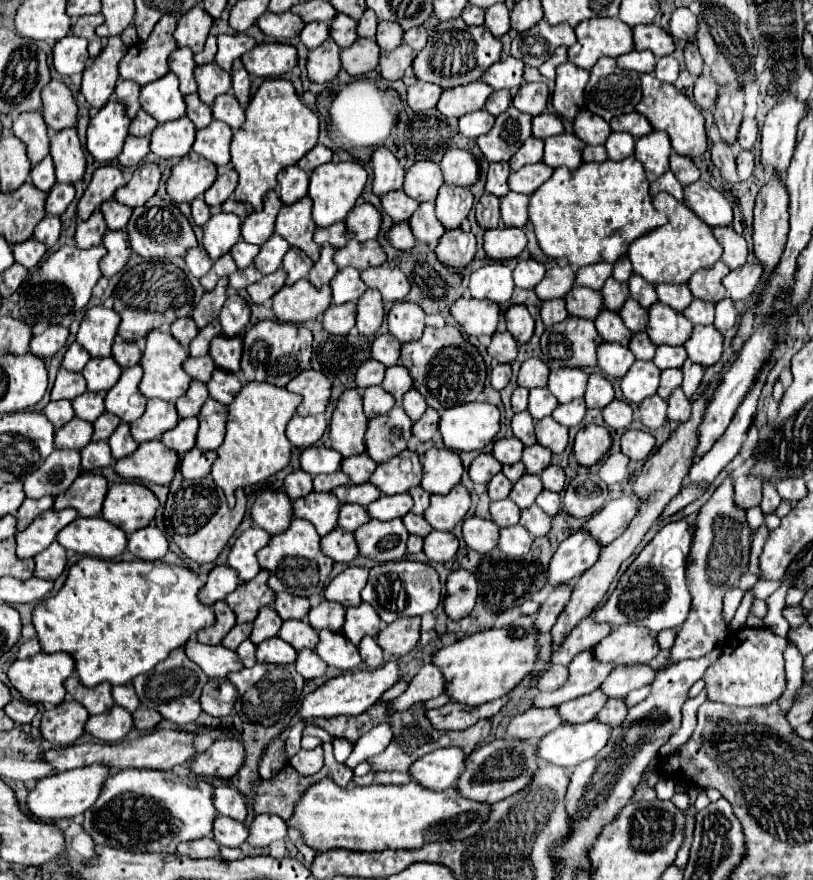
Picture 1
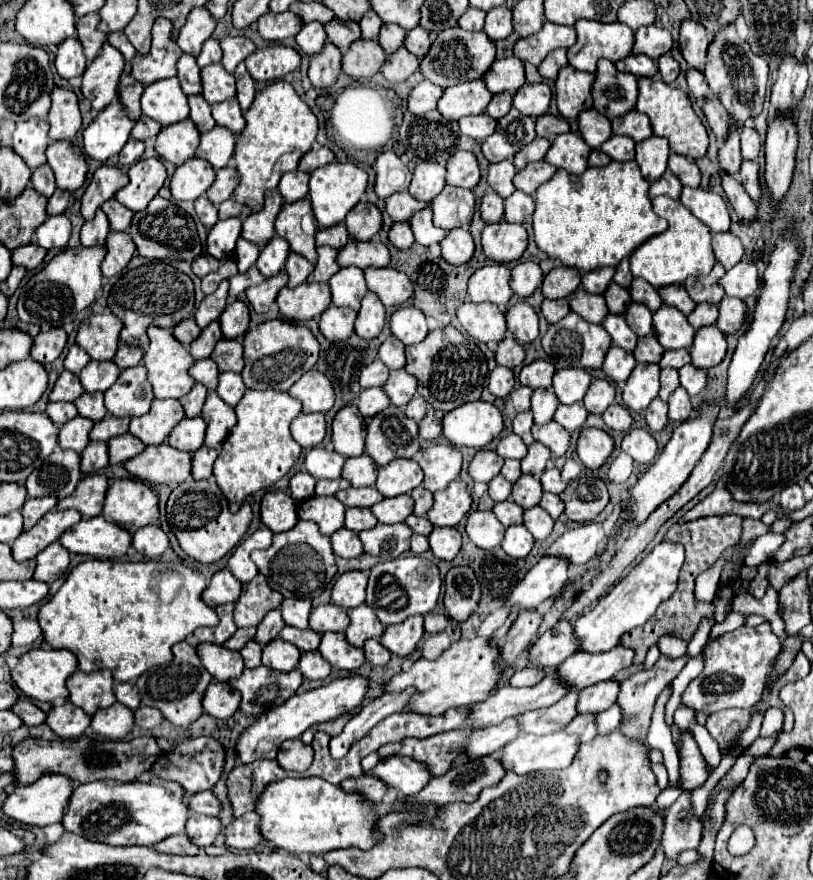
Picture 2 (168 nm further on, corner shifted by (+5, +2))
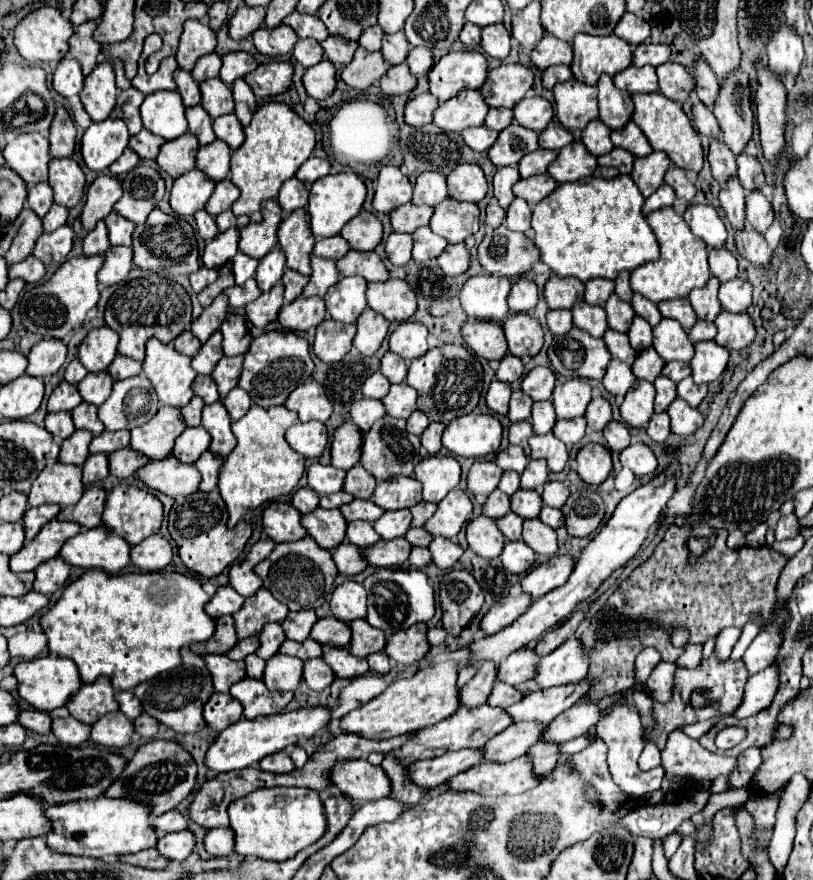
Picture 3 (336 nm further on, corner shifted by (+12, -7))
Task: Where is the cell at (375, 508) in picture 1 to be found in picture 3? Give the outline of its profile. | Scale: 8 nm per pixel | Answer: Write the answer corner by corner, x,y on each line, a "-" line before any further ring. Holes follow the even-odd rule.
388,510
372,526
382,538
398,538
406,534
406,530
410,528
410,520
410,510

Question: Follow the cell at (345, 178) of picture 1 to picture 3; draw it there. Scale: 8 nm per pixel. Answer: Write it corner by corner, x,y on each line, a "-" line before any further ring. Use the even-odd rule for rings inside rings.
354,172
328,174
324,178
318,178
312,184
310,198
308,198
308,212
310,212
312,234
316,238
336,236
342,230
342,226
360,212
360,208
364,204
364,198
366,198
366,186

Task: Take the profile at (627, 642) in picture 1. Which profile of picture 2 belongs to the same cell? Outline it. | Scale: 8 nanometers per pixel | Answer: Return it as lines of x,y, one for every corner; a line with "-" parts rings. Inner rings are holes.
621,645
607,653
575,653
557,667
557,679
567,691
581,691
599,681
613,679
615,673
627,669
633,661
633,651

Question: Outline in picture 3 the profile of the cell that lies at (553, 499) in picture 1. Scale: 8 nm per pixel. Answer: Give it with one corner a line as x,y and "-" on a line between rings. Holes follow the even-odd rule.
544,506
544,508
542,508
542,512
540,512
540,520
542,520
544,524
548,524
550,528
554,528
554,530
558,530
558,528
564,524
564,516
562,516
562,512
556,510
556,508
550,508
550,506

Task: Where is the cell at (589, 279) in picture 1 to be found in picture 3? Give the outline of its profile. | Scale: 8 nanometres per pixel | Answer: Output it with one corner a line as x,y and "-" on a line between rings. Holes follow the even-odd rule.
594,278
590,282
586,282
586,294
584,294
584,300
588,304
594,304
594,306
604,306
608,296
614,292
614,282
612,280
606,280
606,278

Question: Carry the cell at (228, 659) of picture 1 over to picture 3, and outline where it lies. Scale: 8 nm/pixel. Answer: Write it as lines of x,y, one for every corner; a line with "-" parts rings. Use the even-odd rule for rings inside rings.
208,654
204,656
204,664
210,670
216,692
228,692
232,684
246,676
244,662
232,662
224,654

